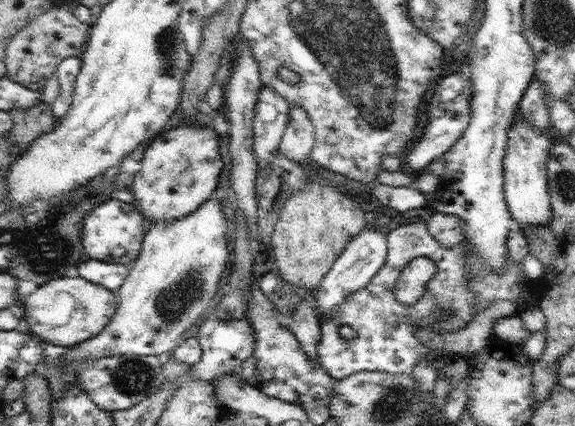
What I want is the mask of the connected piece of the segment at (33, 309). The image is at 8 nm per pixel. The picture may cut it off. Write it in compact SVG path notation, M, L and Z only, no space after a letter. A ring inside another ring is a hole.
M66 276L39 284L33 293L24 298L24 307L18 314L32 335L38 335L47 344L72 348L100 333L111 321L116 308L118 299L114 291L80 276Z

